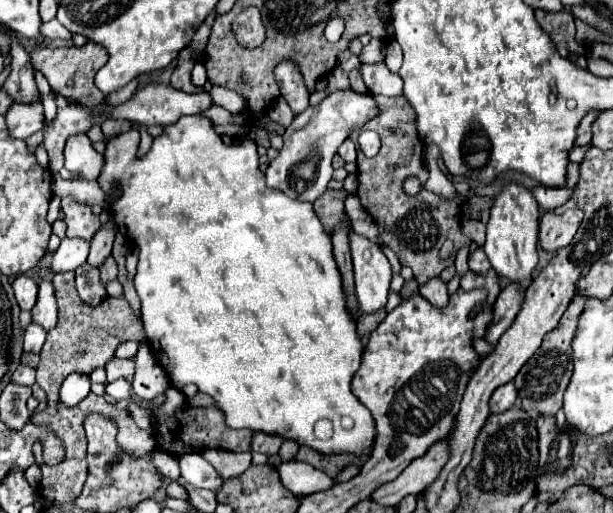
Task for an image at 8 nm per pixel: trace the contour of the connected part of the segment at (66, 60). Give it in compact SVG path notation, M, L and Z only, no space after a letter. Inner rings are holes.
M87 42L85 46L73 48L37 48L31 52L31 64L35 70L41 70L51 84L51 90L63 94L67 100L79 100L85 106L95 106L105 100L99 94L99 88L93 84L93 76L107 62L107 50L97 42Z

